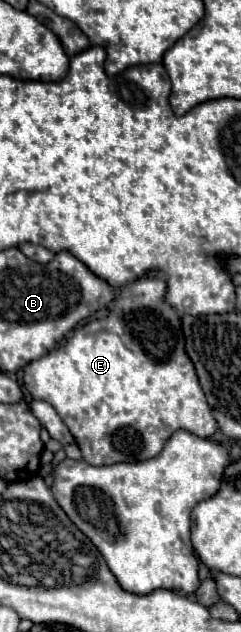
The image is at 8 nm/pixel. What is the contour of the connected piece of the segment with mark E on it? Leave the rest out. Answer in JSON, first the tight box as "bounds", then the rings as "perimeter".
{"bounds":[24,277,218,465],"perimeter":[[[142,277],[142,279],[126,285],[122,289],[122,293],[118,295],[118,299],[112,303],[114,307],[110,309],[110,315],[106,319],[92,319],[86,325],[76,327],[74,333],[58,349],[52,349],[44,357],[28,363],[28,367],[24,369],[24,385],[26,385],[28,393],[32,395],[32,399],[42,399],[42,401],[50,403],[56,409],[56,413],[62,417],[62,421],[66,423],[66,427],[74,435],[74,439],[76,439],[76,443],[82,451],[82,459],[88,461],[90,465],[112,465],[112,463],[122,463],[122,461],[128,461],[128,463],[146,461],[146,459],[156,457],[162,451],[162,447],[166,445],[166,441],[170,439],[170,435],[178,429],[190,431],[198,437],[212,437],[218,429],[218,423],[214,421],[210,405],[208,405],[208,401],[202,393],[200,383],[198,383],[194,365],[192,365],[192,361],[188,359],[188,355],[184,351],[184,337],[182,337],[182,329],[180,329],[180,317],[164,301],[164,291],[166,291],[166,279],[164,277],[162,279],[160,277]]]}

